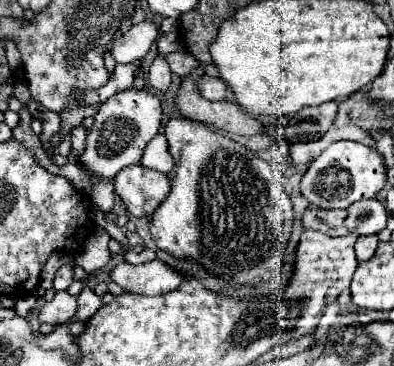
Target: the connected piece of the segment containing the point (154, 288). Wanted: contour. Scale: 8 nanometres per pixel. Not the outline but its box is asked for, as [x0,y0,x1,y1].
[111,260,185,296]

